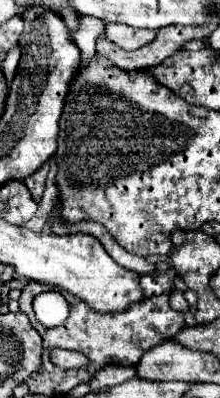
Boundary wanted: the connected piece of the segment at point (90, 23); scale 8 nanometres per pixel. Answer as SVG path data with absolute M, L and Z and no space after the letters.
M81 17L81 27L77 33L73 33L75 45L81 49L83 59L91 59L95 55L95 41L101 35L105 23L93 17Z

